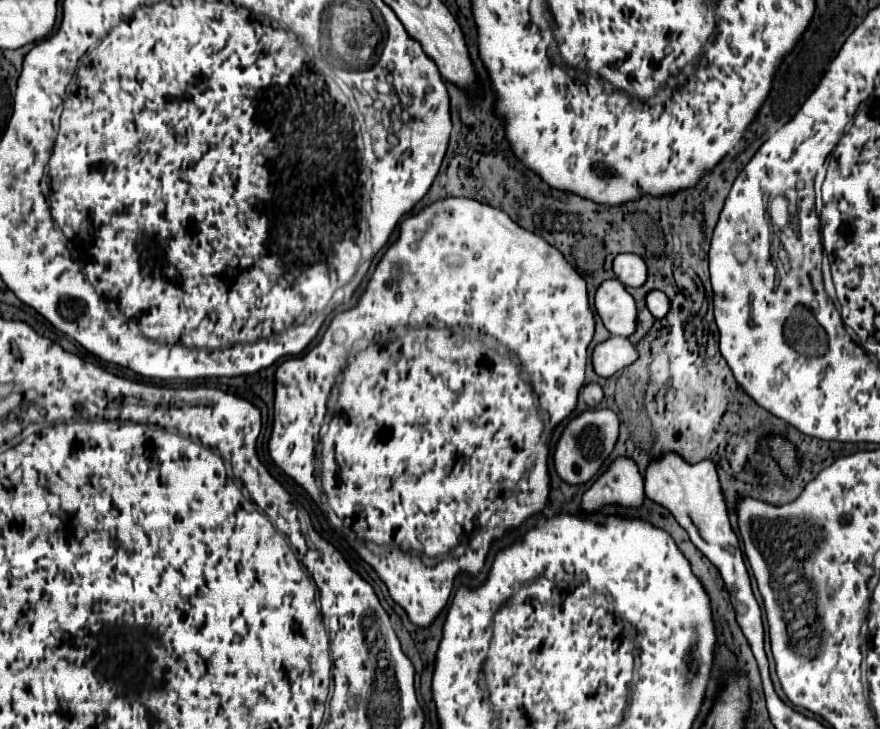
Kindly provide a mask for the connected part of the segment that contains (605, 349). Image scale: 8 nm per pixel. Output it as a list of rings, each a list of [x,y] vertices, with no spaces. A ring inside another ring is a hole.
[[[610,338],[594,348],[592,354],[592,364],[598,376],[610,378],[616,372],[624,370],[632,362],[636,362],[638,350],[628,338]]]

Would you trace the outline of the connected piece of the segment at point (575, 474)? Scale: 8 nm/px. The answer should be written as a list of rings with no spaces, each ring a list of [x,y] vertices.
[[[588,410],[574,418],[564,430],[554,452],[554,464],[560,478],[572,486],[586,484],[588,480],[592,480],[602,470],[602,466],[606,468],[610,464],[614,446],[618,442],[618,434],[620,420],[612,410]]]

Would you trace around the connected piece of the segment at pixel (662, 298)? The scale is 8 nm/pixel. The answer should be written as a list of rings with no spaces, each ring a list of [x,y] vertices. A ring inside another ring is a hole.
[[[652,290],[648,296],[646,296],[646,304],[648,304],[648,310],[654,314],[656,320],[664,318],[670,310],[670,300],[664,292],[658,292],[658,290]]]

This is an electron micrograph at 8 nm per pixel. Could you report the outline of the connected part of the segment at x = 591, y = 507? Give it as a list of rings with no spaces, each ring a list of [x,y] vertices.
[[[618,458],[584,494],[580,512],[600,512],[604,506],[640,508],[644,502],[644,478],[628,458]]]

